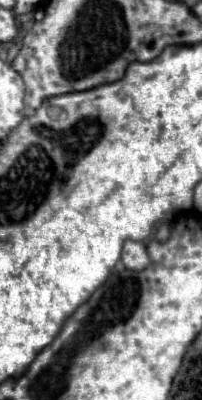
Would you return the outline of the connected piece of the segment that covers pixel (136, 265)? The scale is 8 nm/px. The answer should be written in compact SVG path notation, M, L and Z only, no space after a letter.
M126 241L124 243L124 249L122 249L122 263L132 269L132 271L142 271L150 265L150 259L148 259L148 253L146 253L146 247L144 243L138 243L138 241Z

